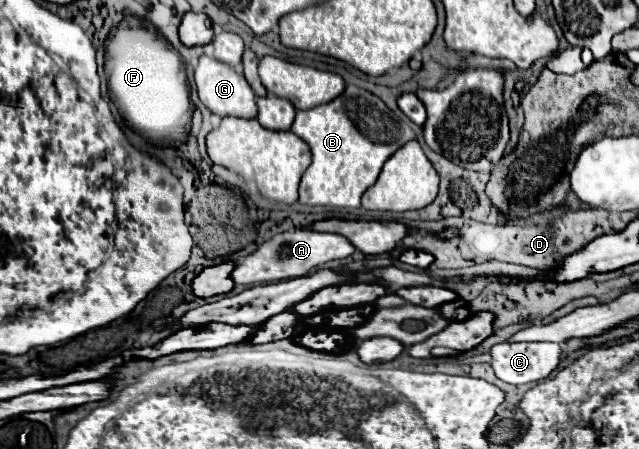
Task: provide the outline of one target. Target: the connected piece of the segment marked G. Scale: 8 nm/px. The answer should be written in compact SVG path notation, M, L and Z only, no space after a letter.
M200 56L198 66L194 70L194 78L196 78L196 86L198 86L198 96L210 112L214 112L218 116L256 118L256 112L258 112L256 96L244 78L242 62L240 66L226 66L222 62L218 62L216 58Z

